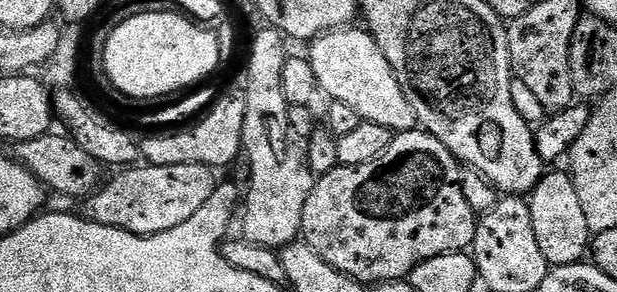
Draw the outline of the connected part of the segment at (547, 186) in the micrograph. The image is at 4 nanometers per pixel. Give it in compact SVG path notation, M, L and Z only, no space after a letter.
M544 172L543 177L529 194L529 204L533 215L533 232L537 234L537 244L541 246L541 255L545 255L548 266L577 265L588 256L589 246L593 241L593 234L589 223L585 223L585 210L581 208L581 199L577 199L577 189L573 187L570 172Z

